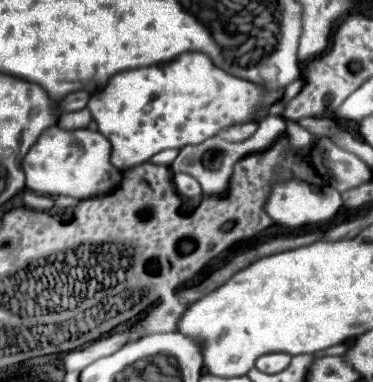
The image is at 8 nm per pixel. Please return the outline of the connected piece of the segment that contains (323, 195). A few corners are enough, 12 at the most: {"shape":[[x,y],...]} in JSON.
{"shape":[[304,182],[272,188],[266,212],[280,226],[328,222],[342,196]]}

